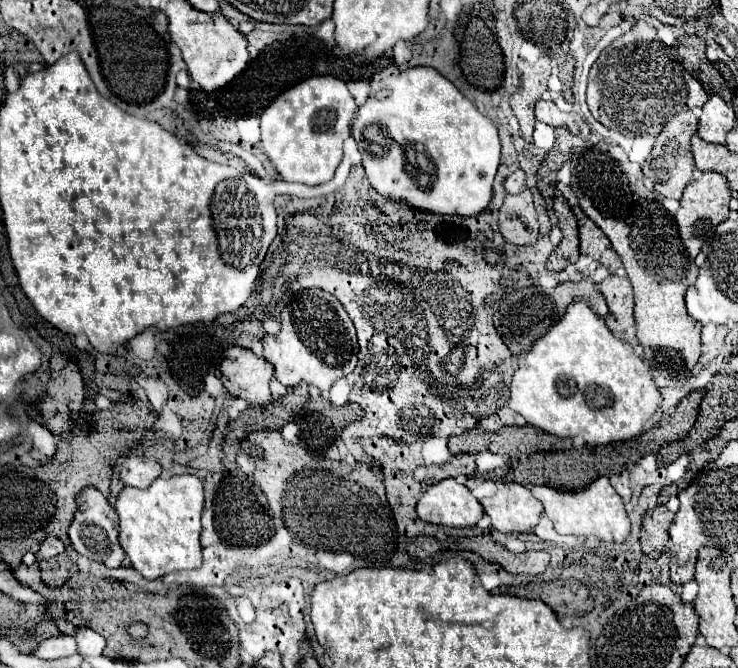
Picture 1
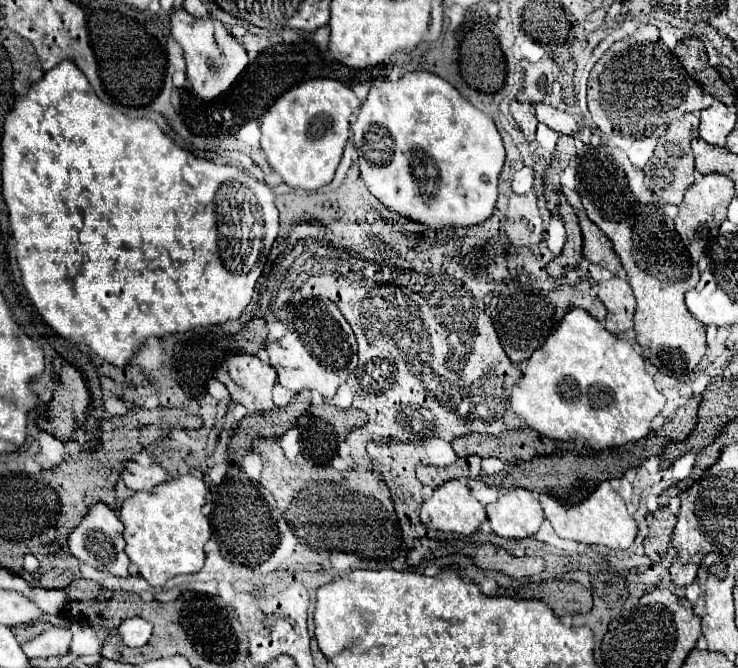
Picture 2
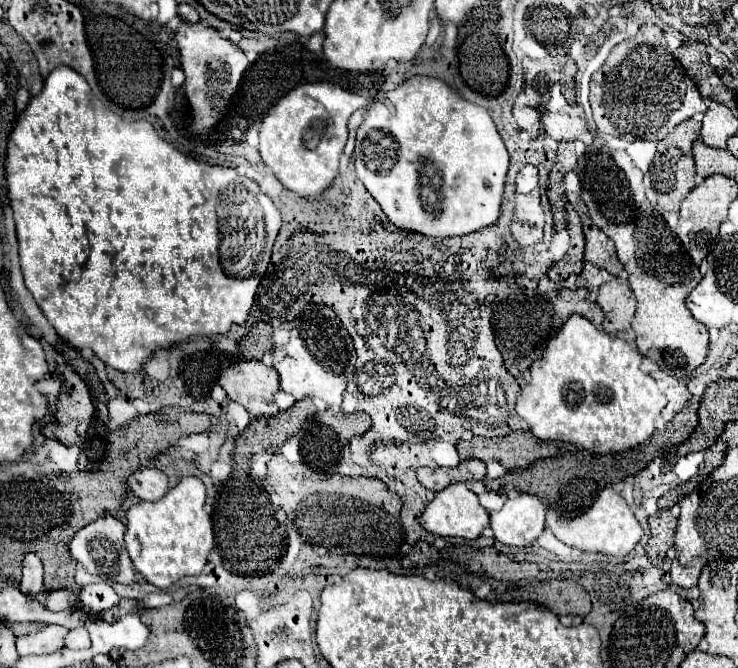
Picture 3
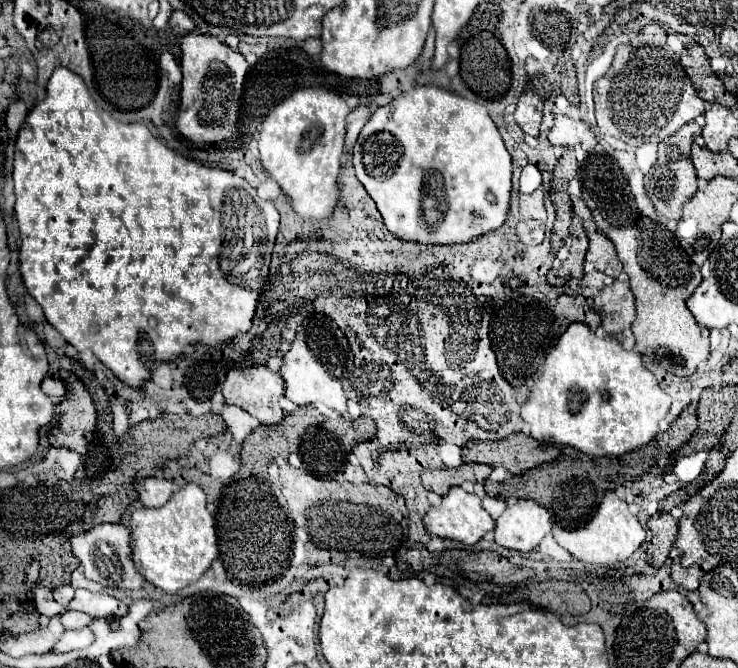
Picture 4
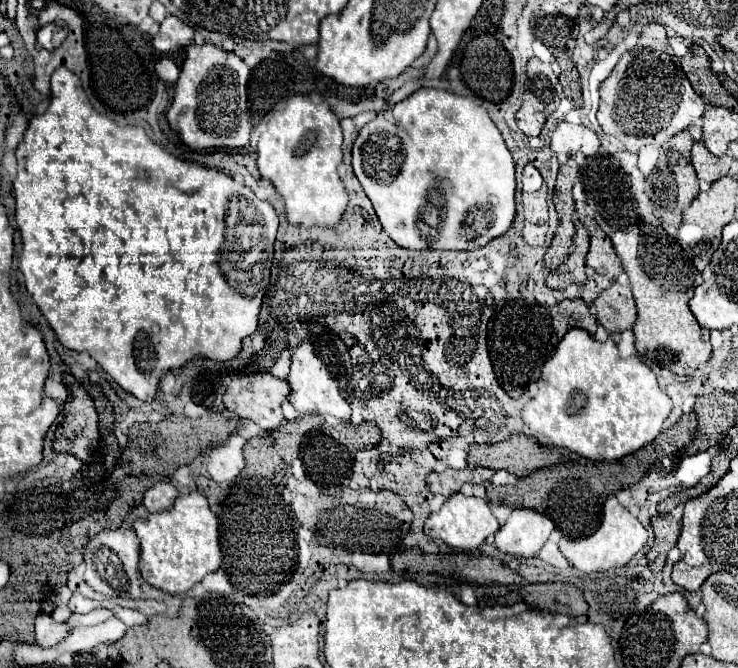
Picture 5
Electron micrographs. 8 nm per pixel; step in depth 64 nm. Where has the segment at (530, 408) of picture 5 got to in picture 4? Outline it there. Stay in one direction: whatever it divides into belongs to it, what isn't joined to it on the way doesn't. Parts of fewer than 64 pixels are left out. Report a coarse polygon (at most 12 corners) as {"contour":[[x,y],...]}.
{"contour":[[568,326],[522,406],[530,436],[622,456],[672,398],[638,352]]}

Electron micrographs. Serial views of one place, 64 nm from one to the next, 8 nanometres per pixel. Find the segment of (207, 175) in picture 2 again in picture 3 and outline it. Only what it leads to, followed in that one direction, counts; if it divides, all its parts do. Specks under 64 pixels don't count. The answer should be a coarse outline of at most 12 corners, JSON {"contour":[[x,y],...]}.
{"contour":[[68,66],[18,116],[26,288],[126,374],[246,322],[254,180]]}

